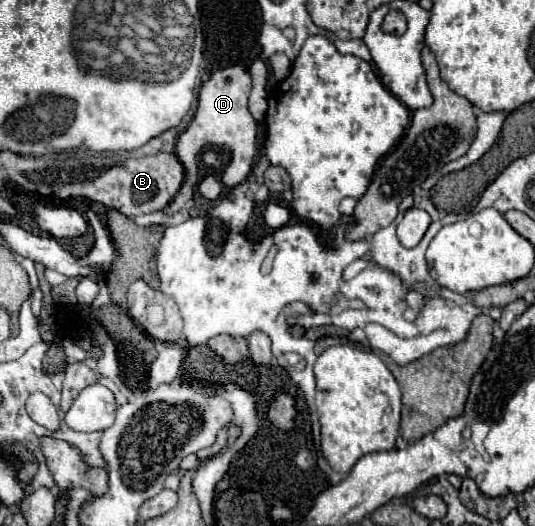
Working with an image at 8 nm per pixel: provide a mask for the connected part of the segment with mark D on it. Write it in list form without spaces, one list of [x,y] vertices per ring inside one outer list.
[[[240,65],[218,69],[210,75],[208,81],[202,83],[194,119],[188,125],[188,129],[178,135],[178,141],[176,141],[176,155],[182,161],[182,165],[186,167],[186,179],[184,179],[182,189],[178,191],[178,195],[166,205],[166,209],[164,209],[166,215],[174,215],[194,197],[196,185],[204,171],[200,157],[206,149],[210,149],[208,145],[214,145],[214,149],[222,149],[222,151],[230,153],[230,161],[224,165],[224,169],[220,173],[220,181],[226,187],[236,187],[246,181],[246,177],[252,169],[254,155],[256,155],[256,131],[258,131],[258,123],[250,115],[248,105],[246,105],[250,89],[252,89],[250,73]]]

